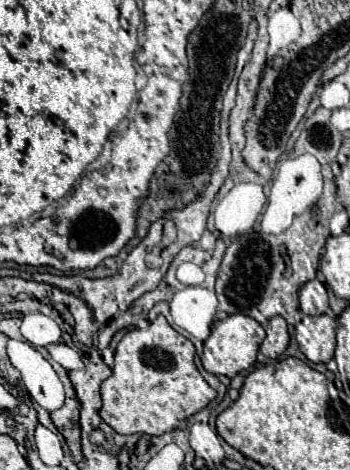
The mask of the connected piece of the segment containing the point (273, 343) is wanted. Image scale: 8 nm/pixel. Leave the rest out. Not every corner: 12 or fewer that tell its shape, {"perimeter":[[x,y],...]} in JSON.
{"perimeter":[[282,316],[270,318],[260,352],[280,358],[288,346]]}

